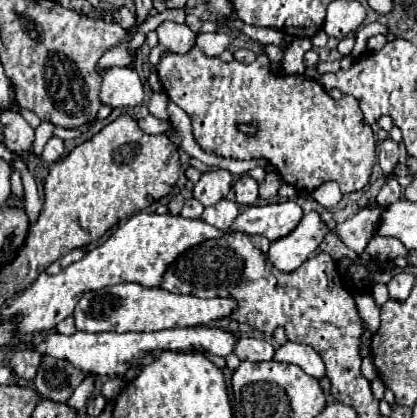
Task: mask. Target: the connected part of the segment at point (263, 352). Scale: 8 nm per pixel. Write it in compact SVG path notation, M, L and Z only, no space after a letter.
M238 339L234 353L242 361L270 361L274 357L274 347L264 339Z

